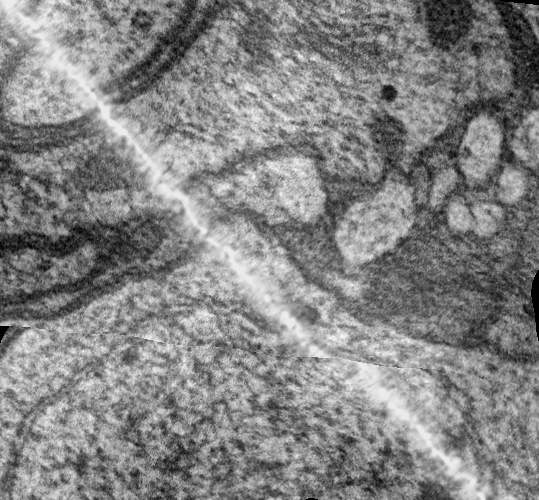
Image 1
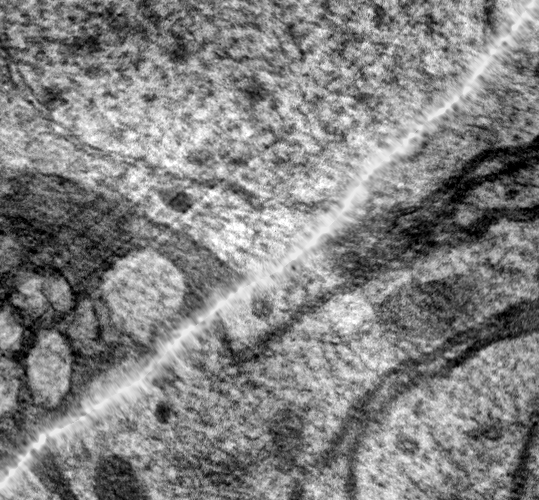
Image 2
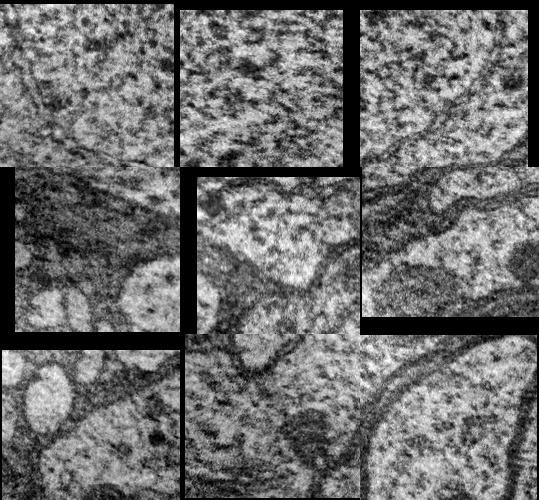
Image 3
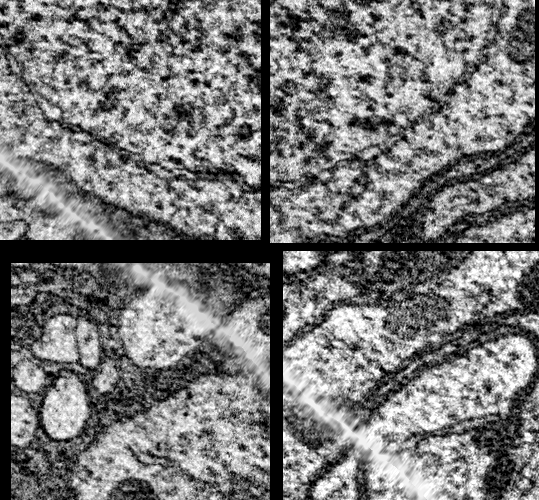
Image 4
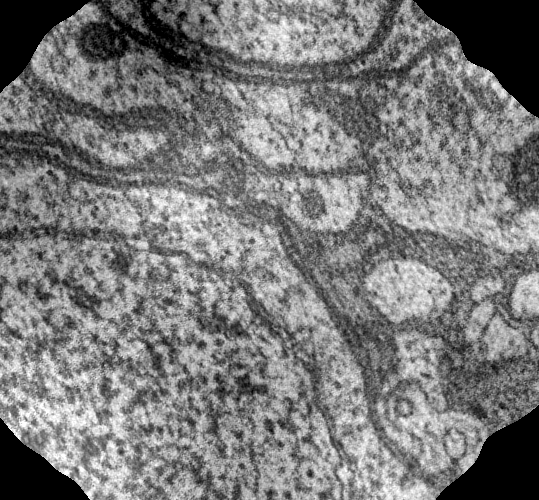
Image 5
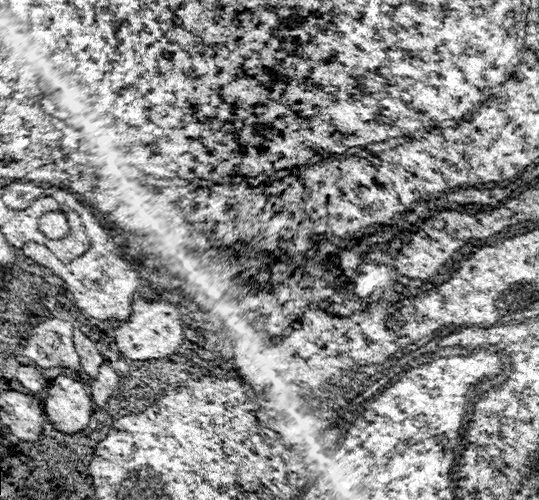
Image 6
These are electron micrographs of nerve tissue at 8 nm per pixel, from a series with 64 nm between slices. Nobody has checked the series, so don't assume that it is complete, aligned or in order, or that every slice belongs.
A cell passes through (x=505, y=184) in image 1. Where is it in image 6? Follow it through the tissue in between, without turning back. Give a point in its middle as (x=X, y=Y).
(x=31, y=379)

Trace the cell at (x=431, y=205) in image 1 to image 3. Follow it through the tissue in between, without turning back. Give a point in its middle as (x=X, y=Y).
(x=86, y=371)

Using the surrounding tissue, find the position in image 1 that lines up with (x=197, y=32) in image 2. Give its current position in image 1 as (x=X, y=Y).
(x=325, y=458)

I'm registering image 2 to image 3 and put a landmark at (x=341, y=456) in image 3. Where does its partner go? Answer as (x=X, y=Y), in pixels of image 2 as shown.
(x=318, y=453)

